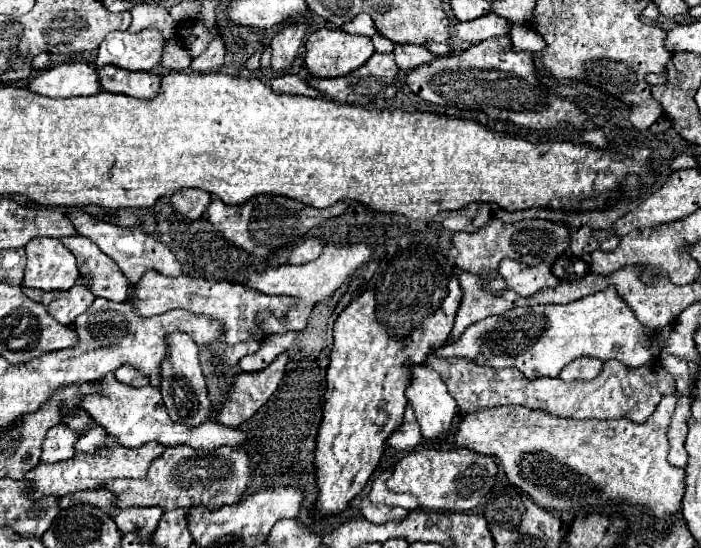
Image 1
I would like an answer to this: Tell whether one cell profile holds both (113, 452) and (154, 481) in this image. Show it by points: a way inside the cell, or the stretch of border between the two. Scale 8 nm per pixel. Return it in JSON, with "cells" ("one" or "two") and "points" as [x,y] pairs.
{"cells":"two","points":[[104,488],[104,485],[110,479],[143,479],[150,470],[152,461],[162,455],[167,448]]}

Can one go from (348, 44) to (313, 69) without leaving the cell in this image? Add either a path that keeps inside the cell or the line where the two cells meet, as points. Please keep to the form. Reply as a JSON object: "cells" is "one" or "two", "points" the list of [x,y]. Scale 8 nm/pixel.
{"cells":"one","points":[[347,50],[325,46]]}

